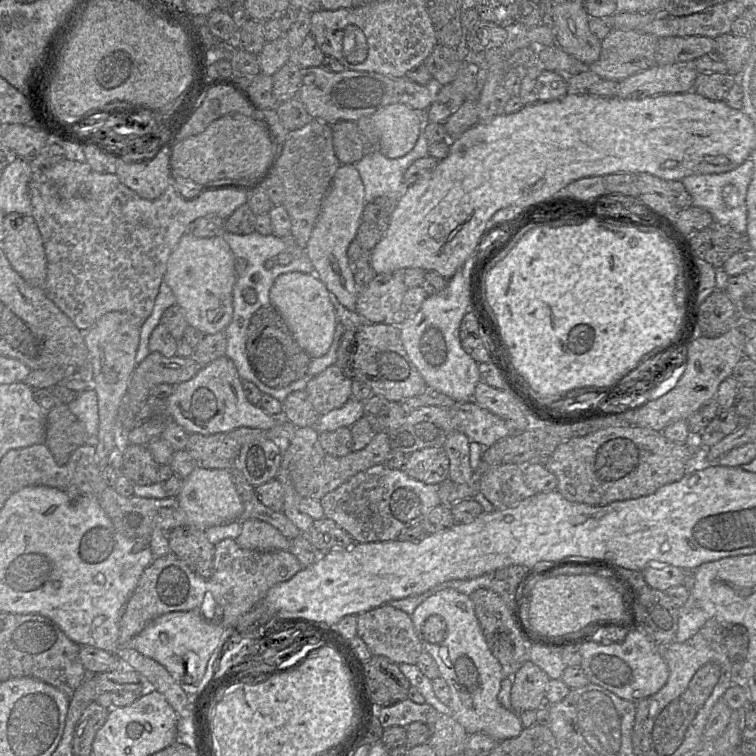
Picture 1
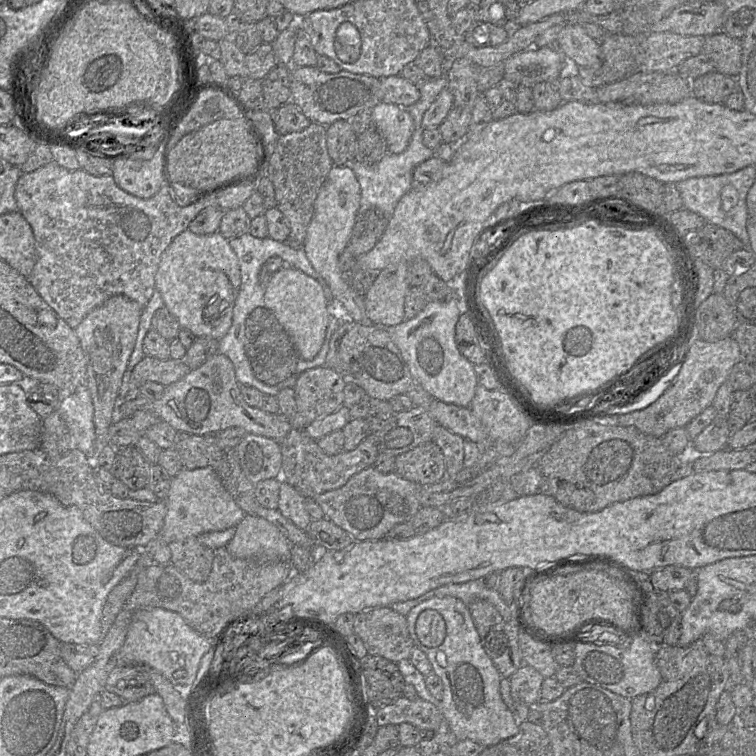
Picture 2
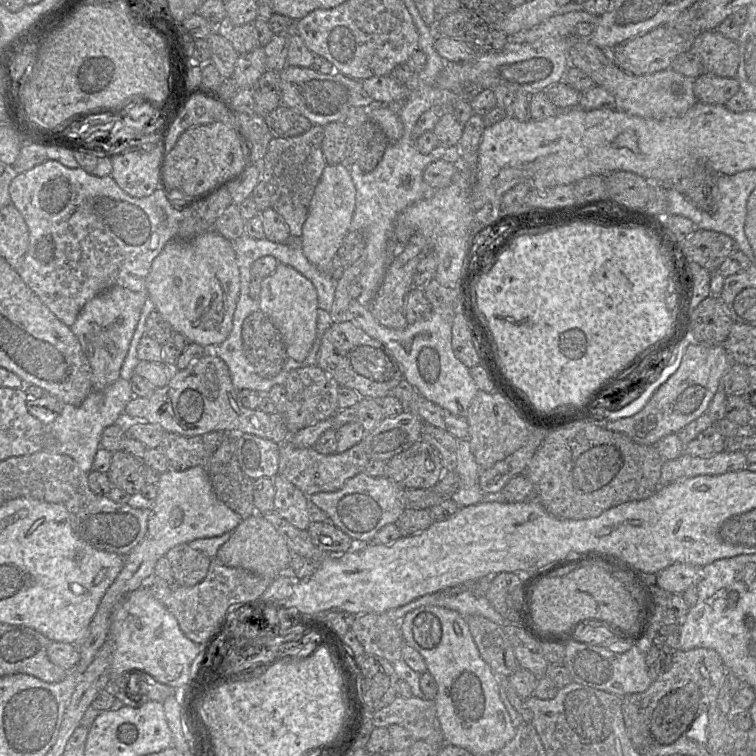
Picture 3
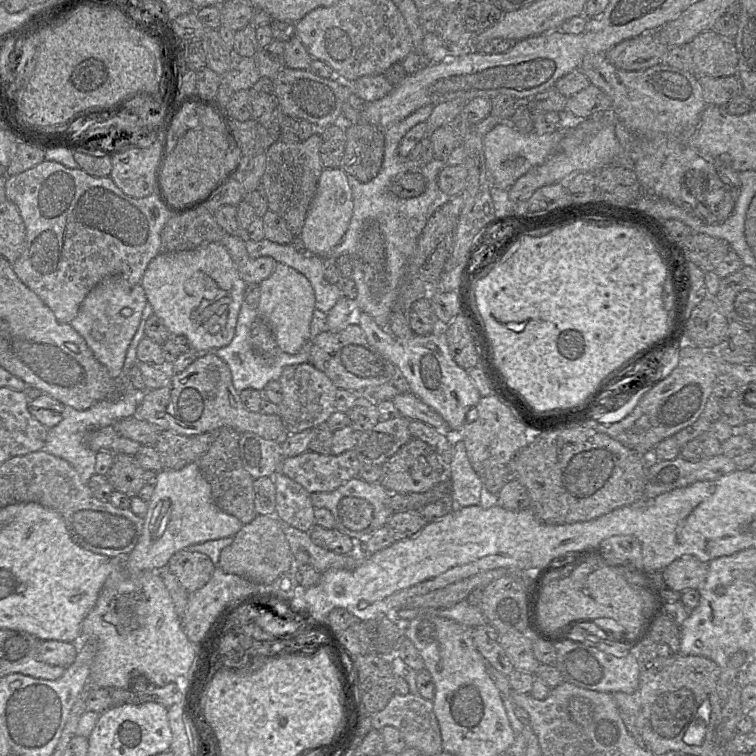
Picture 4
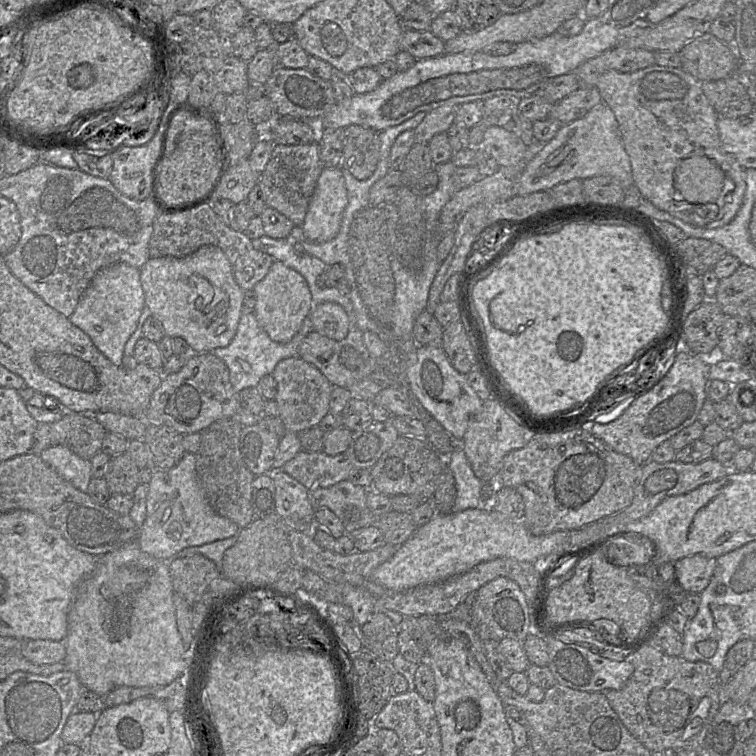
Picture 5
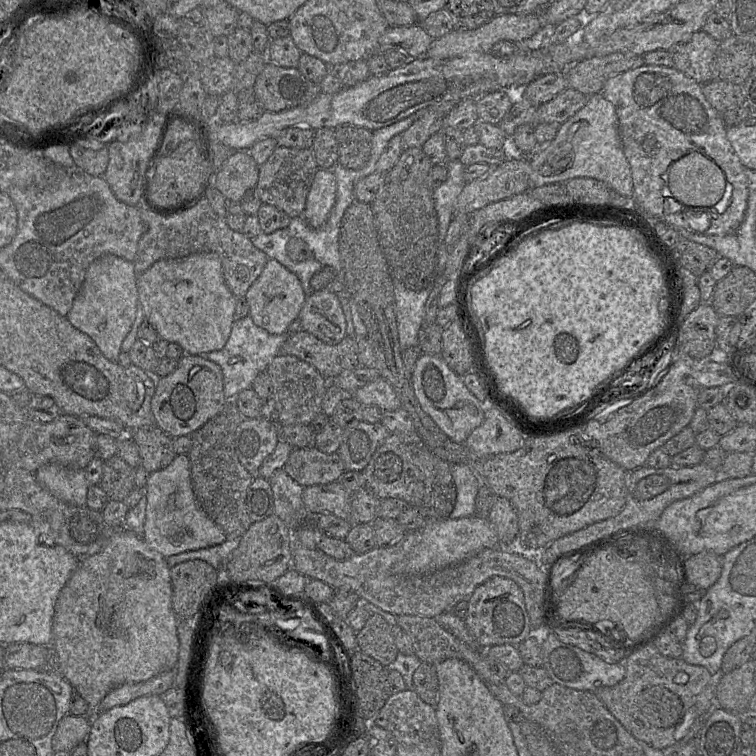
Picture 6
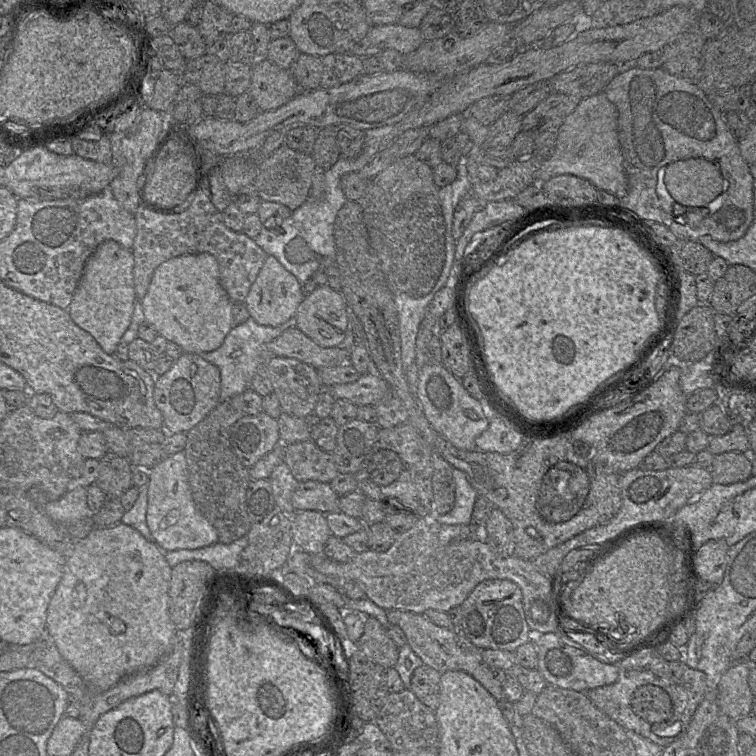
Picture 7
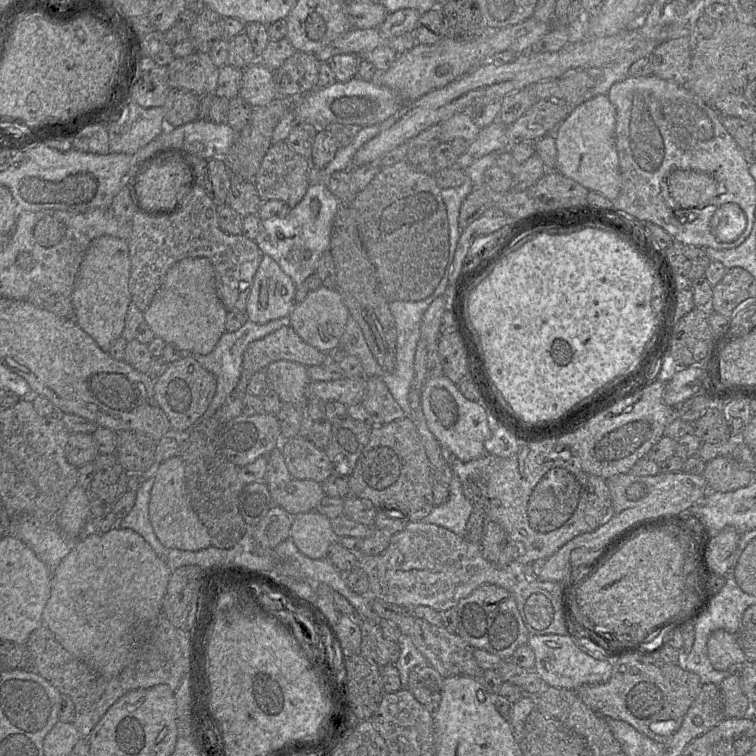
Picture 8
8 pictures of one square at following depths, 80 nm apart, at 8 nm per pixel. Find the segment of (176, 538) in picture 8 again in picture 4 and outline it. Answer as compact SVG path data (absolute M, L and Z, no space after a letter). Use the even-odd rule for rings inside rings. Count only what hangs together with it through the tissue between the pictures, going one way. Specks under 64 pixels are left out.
M198 461L179 470L162 469L156 475L140 538L133 550L120 561L129 573L163 570L167 568L170 557L186 546L234 537L242 525L238 518L216 506L211 487L201 474Z

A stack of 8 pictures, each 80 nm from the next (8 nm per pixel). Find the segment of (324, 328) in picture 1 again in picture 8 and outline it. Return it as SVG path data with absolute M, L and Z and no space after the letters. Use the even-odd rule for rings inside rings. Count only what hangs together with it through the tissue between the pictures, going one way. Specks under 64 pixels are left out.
M263 255L246 303L248 319L256 324L290 315L296 286L269 255Z

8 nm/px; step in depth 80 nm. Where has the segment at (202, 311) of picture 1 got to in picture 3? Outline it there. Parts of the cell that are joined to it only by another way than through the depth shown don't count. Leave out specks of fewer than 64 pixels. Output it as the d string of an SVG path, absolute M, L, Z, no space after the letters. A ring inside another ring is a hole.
M210 230L189 241L177 238L168 241L153 260L145 285L148 297L155 305L155 311L170 324L174 333L181 333L192 343L210 349L220 345L229 336L239 297L240 273L231 242L217 231Z

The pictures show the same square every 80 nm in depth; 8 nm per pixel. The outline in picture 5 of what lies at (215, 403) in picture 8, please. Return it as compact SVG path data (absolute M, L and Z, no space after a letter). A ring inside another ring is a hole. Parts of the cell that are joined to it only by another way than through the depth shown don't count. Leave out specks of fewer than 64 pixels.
M254 313L242 314L231 343L224 348L216 348L209 352L226 364L229 369L230 383L234 391L239 393L243 389L256 387L262 377L272 374L281 360L297 356L302 340L312 331L314 327L308 316L292 340L286 344L280 344L270 339L259 325Z

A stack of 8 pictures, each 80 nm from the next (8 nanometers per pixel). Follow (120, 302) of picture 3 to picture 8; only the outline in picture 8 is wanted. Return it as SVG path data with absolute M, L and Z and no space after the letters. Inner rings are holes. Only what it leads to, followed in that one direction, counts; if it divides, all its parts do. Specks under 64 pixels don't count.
M102 235L89 244L76 276L71 294L74 320L105 352L109 352L125 326L128 306L132 301L130 268L128 241Z

